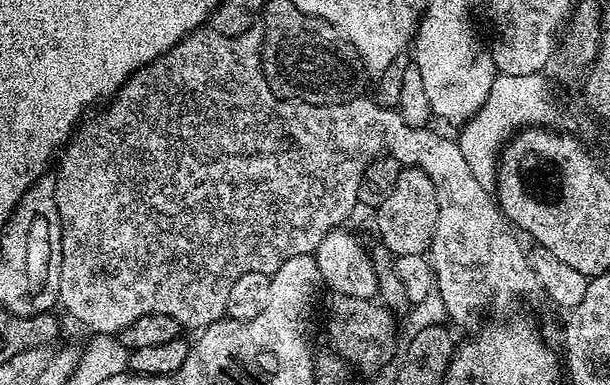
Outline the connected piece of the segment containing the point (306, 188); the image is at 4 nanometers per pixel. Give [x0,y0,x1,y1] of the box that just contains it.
[54,24,539,336]

